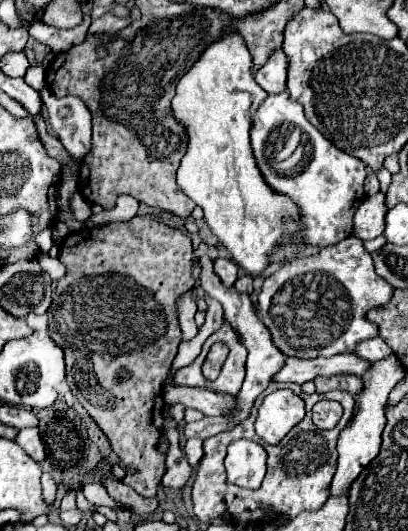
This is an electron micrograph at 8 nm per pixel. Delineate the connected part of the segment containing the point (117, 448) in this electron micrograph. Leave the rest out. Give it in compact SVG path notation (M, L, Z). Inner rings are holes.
M134 216L128 222L110 222L110 224L104 224L104 226L90 226L90 228L82 228L76 234L68 234L64 238L64 242L62 242L58 260L66 266L66 274L58 280L56 298L52 300L52 306L48 308L48 330L50 330L50 336L54 338L54 342L56 342L56 346L60 346L64 350L66 382L68 382L72 394L80 400L80 404L86 408L86 412L92 416L92 420L100 426L100 430L110 440L112 452L120 458L120 464L124 464L128 470L132 470L132 472L128 472L124 482L128 486L132 486L142 496L156 496L156 488L158 488L158 484L162 480L162 474L166 470L166 466L164 466L166 456L160 454L154 448L154 444L158 442L158 438L162 434L162 408L164 408L164 402L160 400L160 390L162 390L164 382L170 376L170 368L172 368L172 362L176 358L178 344L182 342L182 330L180 330L178 318L176 318L176 298L182 292L194 288L194 278L192 278L192 242L190 242L188 236L184 236L176 228L170 228L170 226L160 224L156 220Z

